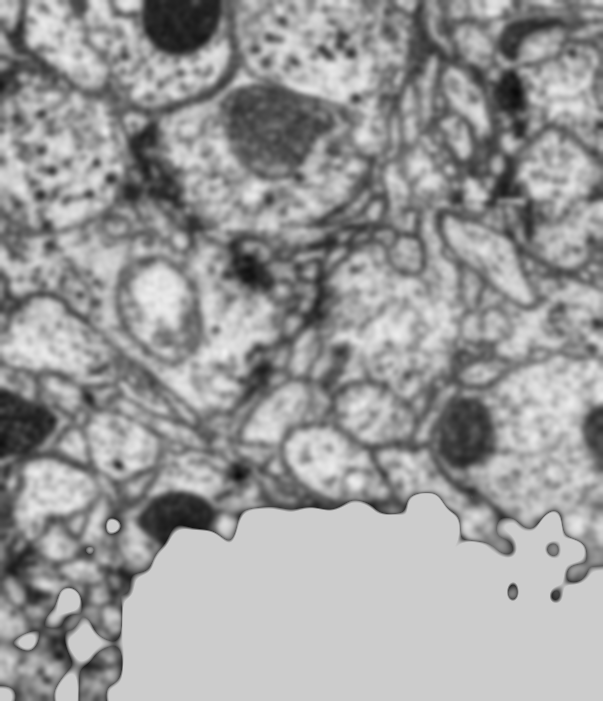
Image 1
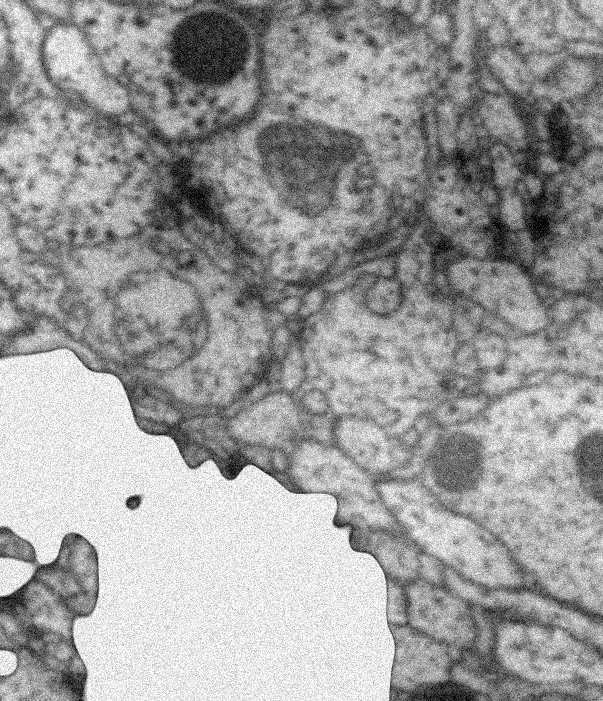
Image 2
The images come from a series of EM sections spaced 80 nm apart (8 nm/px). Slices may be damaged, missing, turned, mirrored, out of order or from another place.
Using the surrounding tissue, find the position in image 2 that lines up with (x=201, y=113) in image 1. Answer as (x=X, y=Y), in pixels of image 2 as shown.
(x=235, y=147)

